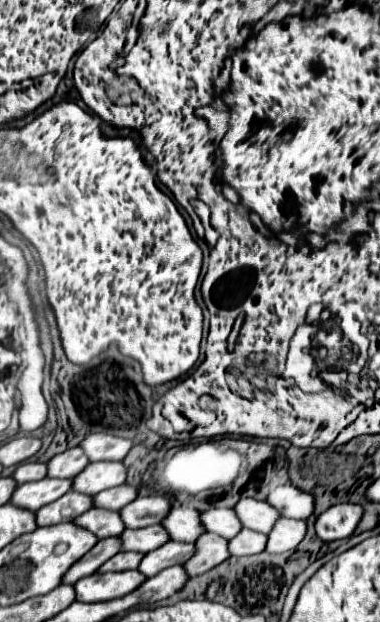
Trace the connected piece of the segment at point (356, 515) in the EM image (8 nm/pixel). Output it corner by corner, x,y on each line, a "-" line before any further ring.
350,503
332,505
316,517
314,529
322,541
344,539
344,537
350,537
354,533
360,517
362,517
360,505
350,505

